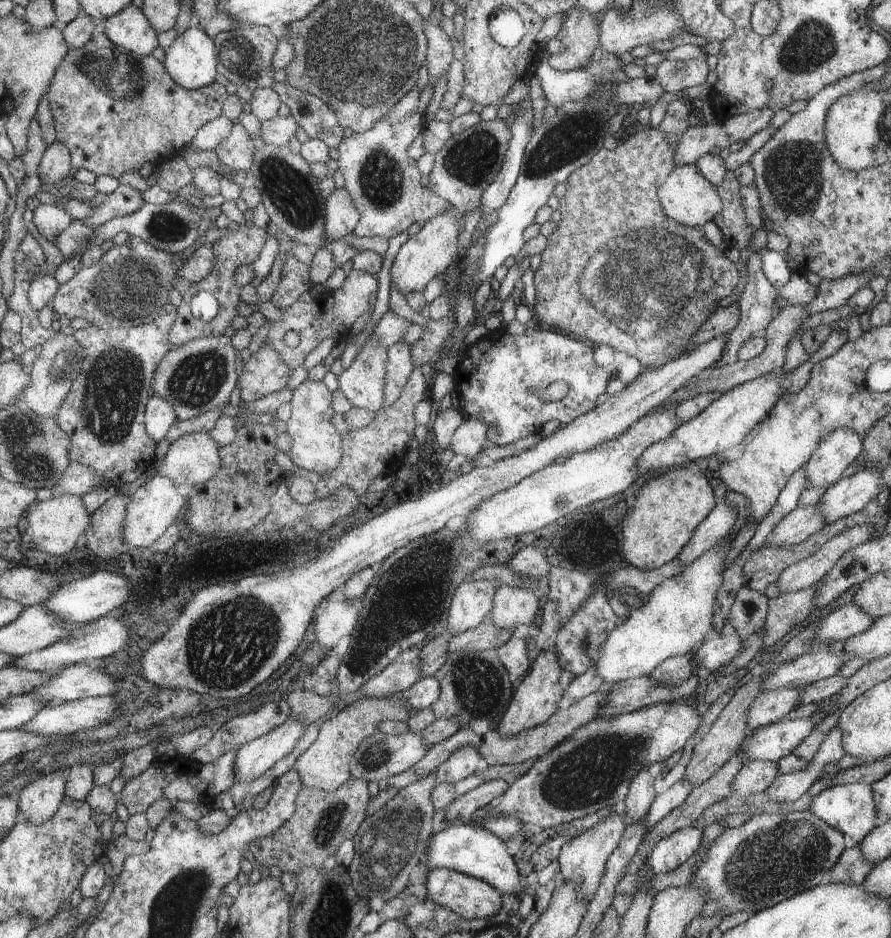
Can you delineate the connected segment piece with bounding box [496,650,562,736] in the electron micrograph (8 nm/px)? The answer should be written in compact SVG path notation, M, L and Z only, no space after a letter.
M542 650L538 654L534 664L532 664L532 670L526 674L522 684L516 688L512 703L508 706L506 714L498 722L496 730L502 736L516 736L516 734L532 730L536 726L542 726L544 722L549 721L558 712L558 700L562 698L562 688L558 686L560 674L562 674L560 666L556 650Z

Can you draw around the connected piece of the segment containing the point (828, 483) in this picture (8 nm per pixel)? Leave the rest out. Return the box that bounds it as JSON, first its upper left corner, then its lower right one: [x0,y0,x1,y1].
[806,428,864,487]

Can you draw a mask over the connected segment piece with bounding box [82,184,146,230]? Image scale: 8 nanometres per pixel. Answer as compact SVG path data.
M120 184L114 193L108 194L100 206L92 208L90 216L82 218L82 224L88 224L96 230L114 218L124 217L141 210L145 204L139 190L130 185Z

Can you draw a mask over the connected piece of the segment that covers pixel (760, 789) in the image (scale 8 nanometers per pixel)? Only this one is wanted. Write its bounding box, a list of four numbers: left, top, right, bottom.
[732,760,778,798]

